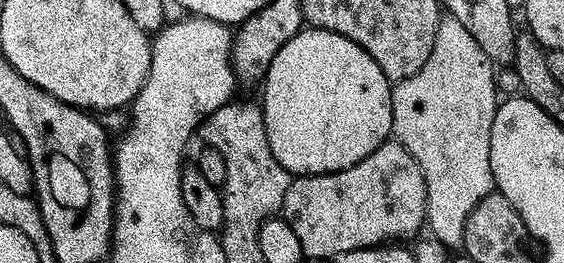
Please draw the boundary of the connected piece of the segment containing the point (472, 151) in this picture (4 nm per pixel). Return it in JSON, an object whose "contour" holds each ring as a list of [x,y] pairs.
{"contour":[[[444,16],[440,19],[440,27],[436,33],[434,48],[430,52],[430,60],[426,60],[426,64],[422,64],[422,68],[418,72],[414,72],[414,76],[397,82],[392,87],[391,137],[395,141],[401,142],[406,148],[406,152],[410,152],[410,156],[414,156],[414,160],[418,160],[418,168],[422,168],[422,176],[426,180],[426,200],[428,201],[426,204],[426,226],[429,231],[432,229],[433,236],[444,246],[463,247],[466,220],[470,216],[470,212],[474,212],[476,205],[494,190],[492,173],[490,172],[490,128],[494,124],[498,97],[496,98],[496,78],[492,75],[492,70],[494,71],[493,63],[488,61],[488,55],[484,53],[484,50],[478,48],[474,36],[470,36],[470,32],[466,32],[466,28],[462,28],[462,24],[458,24],[458,20],[454,20],[451,16]]]}

